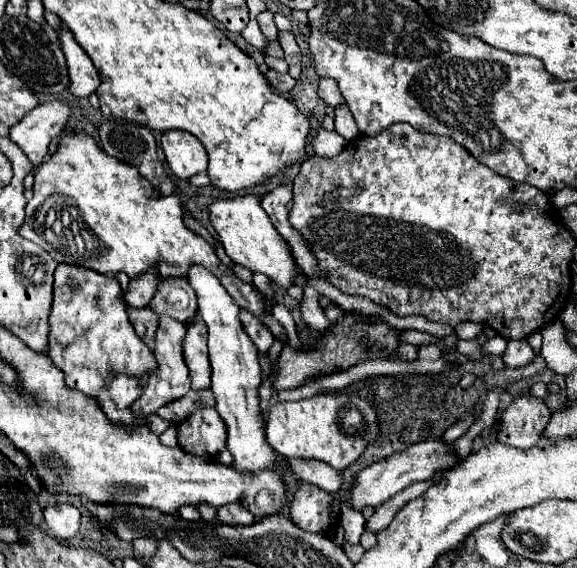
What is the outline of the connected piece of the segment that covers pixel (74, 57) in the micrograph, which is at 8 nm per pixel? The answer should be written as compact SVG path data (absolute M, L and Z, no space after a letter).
M62 26L60 42L62 42L62 52L66 56L66 62L68 62L68 76L70 76L68 90L76 98L88 98L100 86L100 74L66 26Z

